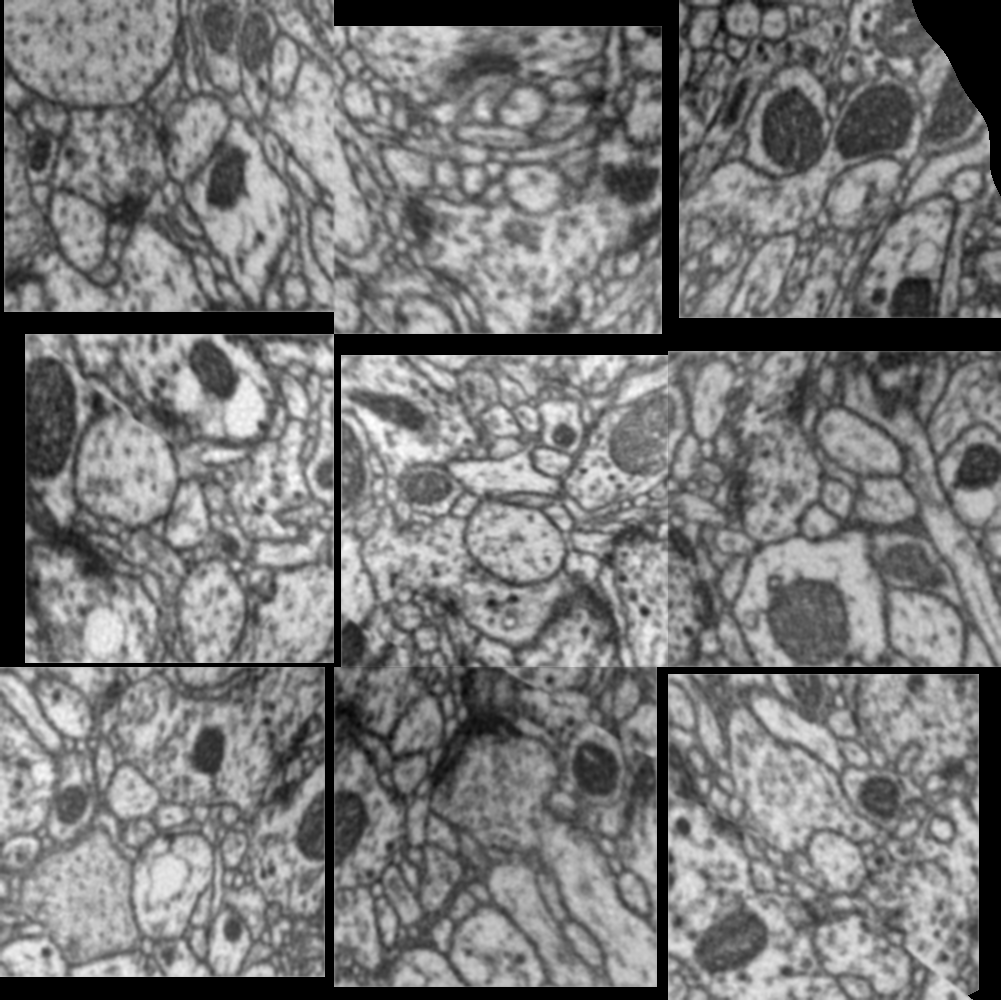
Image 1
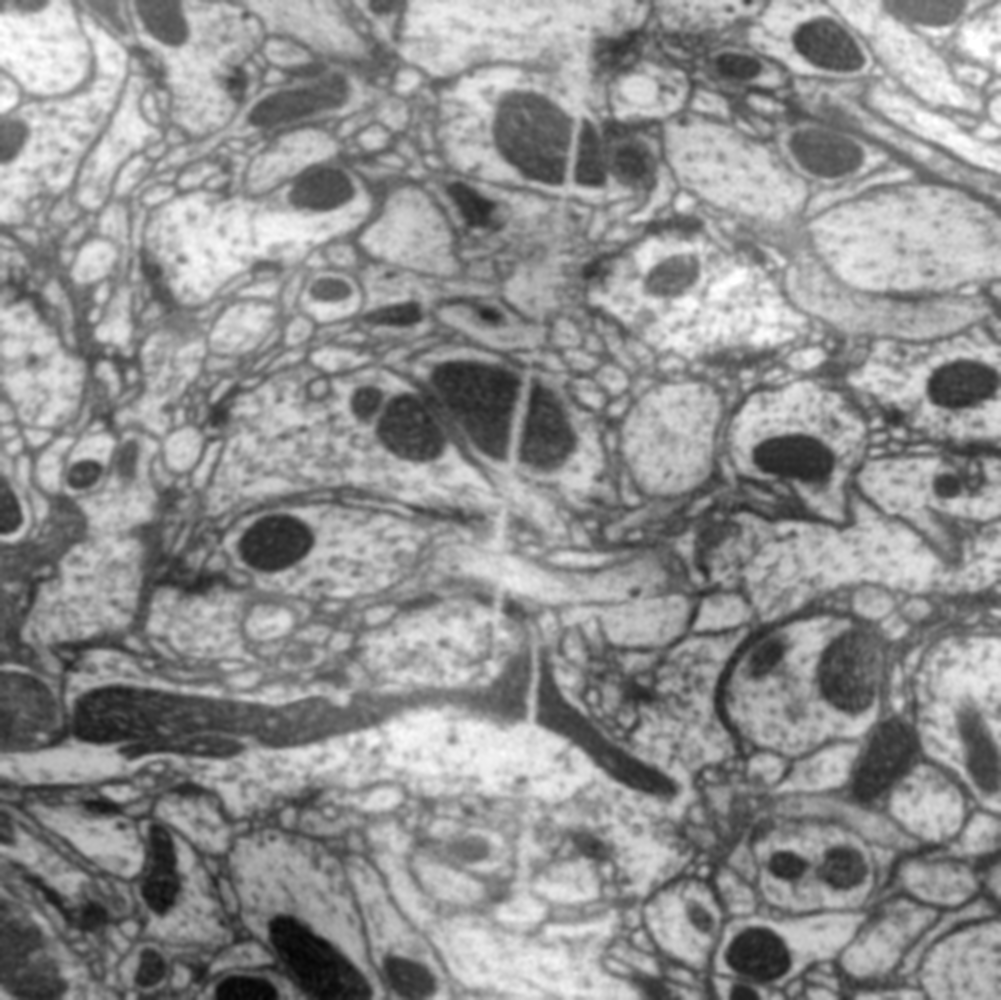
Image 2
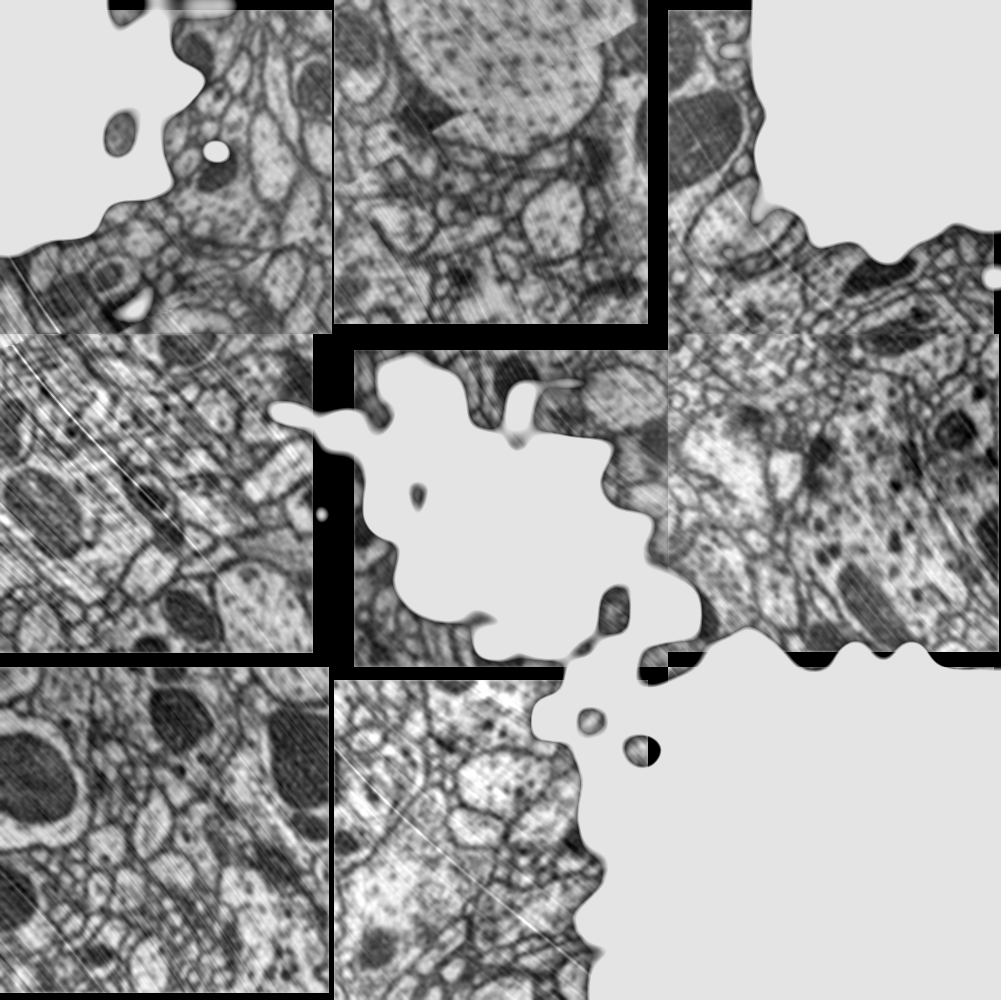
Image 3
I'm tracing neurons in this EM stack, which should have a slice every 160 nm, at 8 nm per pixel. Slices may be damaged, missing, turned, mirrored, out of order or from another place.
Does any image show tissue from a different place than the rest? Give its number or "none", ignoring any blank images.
2

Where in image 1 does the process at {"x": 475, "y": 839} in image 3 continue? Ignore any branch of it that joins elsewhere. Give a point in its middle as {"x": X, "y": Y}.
{"x": 407, "y": 773}

